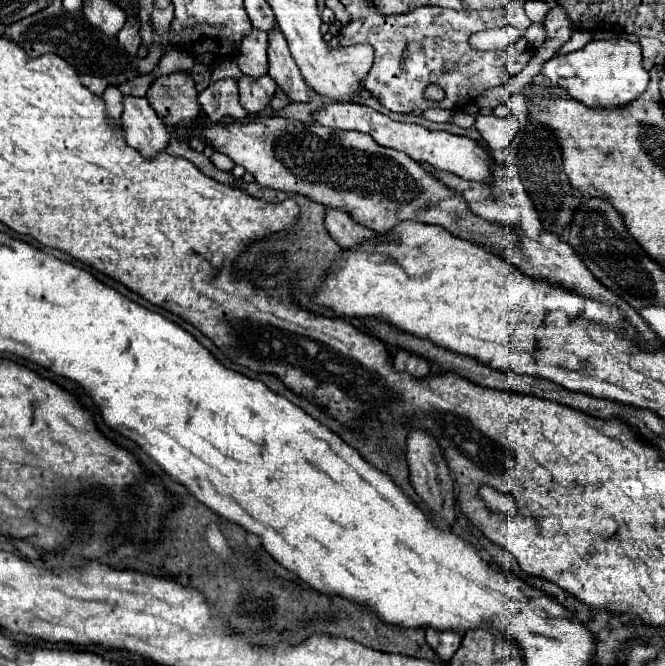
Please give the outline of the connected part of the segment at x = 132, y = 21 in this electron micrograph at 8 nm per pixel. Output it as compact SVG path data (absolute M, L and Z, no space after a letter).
M129 17L123 25L123 29L117 33L119 43L131 53L137 53L137 47L141 45L141 35L139 35L139 17Z

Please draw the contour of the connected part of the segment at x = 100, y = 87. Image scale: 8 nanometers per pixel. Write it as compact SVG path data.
M81 75L81 83L87 85L91 93L97 93L97 97L101 97L103 91L107 89L107 81L101 77L93 77L93 75Z

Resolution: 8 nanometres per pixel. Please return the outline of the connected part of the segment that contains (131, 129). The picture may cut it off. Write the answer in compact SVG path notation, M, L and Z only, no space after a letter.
M125 97L125 111L121 125L125 129L125 141L129 147L141 151L145 159L153 159L169 145L169 131L157 117L147 99Z

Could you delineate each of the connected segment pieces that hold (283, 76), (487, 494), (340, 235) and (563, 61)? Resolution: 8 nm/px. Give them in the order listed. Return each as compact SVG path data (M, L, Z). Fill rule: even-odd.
M279 29L269 33L269 75L277 81L279 89L293 101L293 103L309 103L307 83L301 77L301 71L295 59L289 53L287 41Z
M483 487L479 491L479 495L487 503L487 507L495 513L505 513L505 515L515 515L517 513L517 505L515 505L511 495L503 495L503 493L495 491L493 487Z
M327 209L325 227L341 249L353 249L357 243L363 243L363 239L377 239L375 231L369 231L367 227L355 223L349 213L339 209Z
M611 39L611 41L589 41L583 49L557 55L543 65L543 73L551 81L553 87L563 87L569 91L573 99L587 107L603 107L615 109L637 99L649 83L649 73L643 67L641 45L631 43L627 39Z

